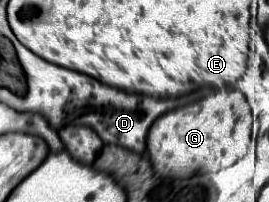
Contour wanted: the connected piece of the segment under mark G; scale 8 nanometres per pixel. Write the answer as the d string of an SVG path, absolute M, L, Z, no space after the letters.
M216 90L214 94L194 104L172 110L170 114L162 114L162 118L158 118L154 126L150 126L148 156L154 166L154 172L160 178L190 178L198 170L202 172L232 166L234 162L246 156L250 140L252 140L252 110L248 98L242 98L240 90Z

